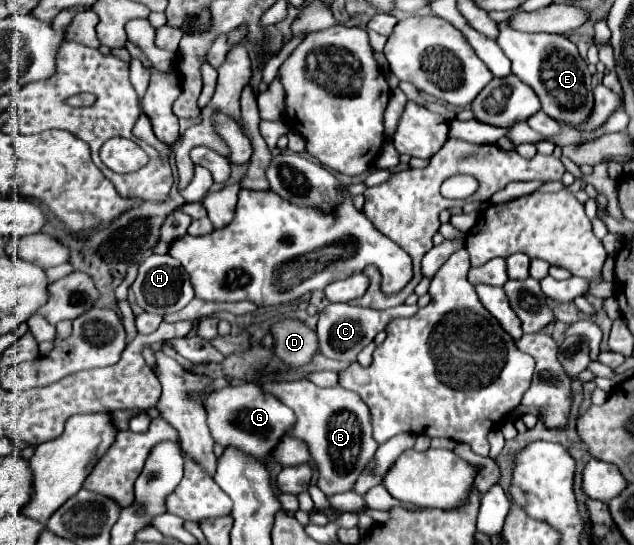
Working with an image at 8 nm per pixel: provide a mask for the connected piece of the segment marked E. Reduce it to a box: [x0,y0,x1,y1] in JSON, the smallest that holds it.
[496,20,594,124]

